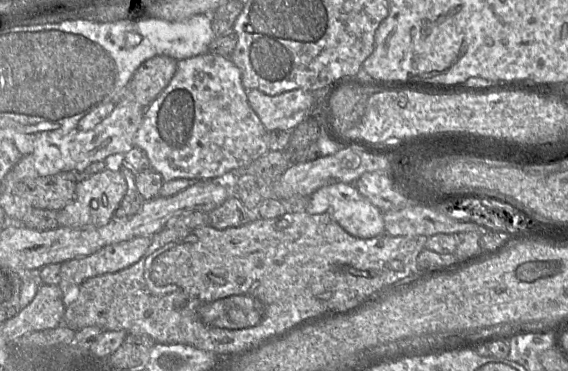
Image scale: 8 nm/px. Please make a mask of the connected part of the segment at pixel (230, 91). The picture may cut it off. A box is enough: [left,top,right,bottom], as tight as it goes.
[134,52,269,181]

